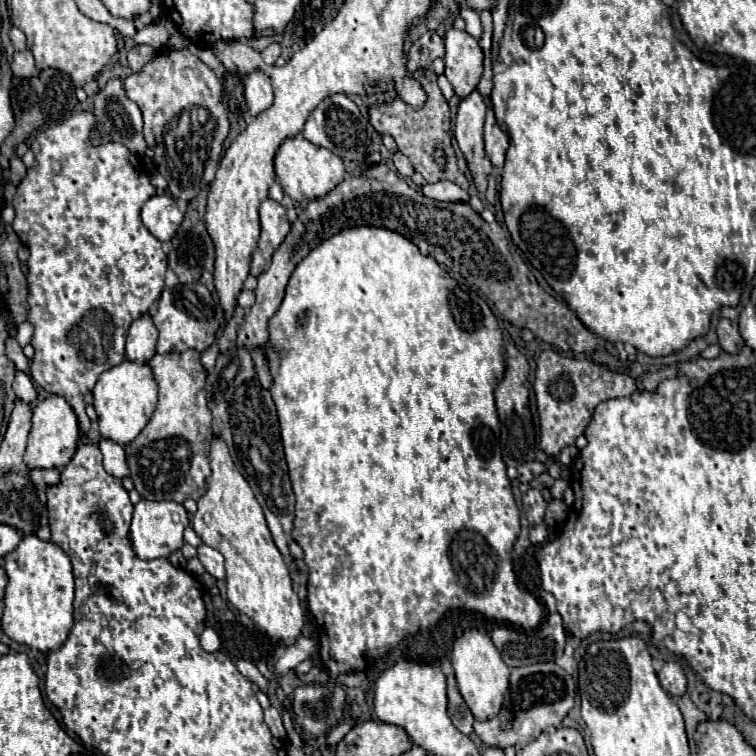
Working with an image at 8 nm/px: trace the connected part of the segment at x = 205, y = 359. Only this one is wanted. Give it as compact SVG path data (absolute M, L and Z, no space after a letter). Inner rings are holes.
M214 341L214 345L210 345L210 349L206 349L206 351L202 353L202 365L206 367L206 371L214 369L214 363L216 363L218 355L220 355L220 349L218 349L218 341Z

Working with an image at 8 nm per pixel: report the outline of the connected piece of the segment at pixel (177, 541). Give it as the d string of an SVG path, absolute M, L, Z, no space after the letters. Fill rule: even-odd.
M140 499L134 505L134 517L130 525L130 539L134 545L134 551L140 559L156 559L156 557L168 557L172 551L180 549L184 545L182 533L188 527L188 513L184 505L176 501L146 501Z

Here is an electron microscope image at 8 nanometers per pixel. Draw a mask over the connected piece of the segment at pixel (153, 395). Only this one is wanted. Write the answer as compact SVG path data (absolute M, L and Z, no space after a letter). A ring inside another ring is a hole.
M126 359L120 365L112 367L110 371L102 373L92 393L94 393L94 409L98 415L100 439L110 439L122 447L134 441L134 437L138 437L138 433L146 427L158 401L158 389L150 365L132 363Z

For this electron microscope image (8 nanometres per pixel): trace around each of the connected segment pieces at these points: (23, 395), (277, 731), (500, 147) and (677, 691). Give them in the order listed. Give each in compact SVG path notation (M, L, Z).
M16 371L16 379L14 379L14 393L18 399L26 401L26 403L32 403L36 401L36 389L34 389L34 383L30 379L28 373L24 371Z
M268 707L268 709L264 711L264 721L266 721L266 725L270 727L270 731L272 731L274 737L278 737L278 739L286 737L286 731L284 731L284 727L282 727L282 717L280 717L280 713L278 713L274 707Z
M486 111L486 121L484 121L484 143L486 143L486 155L492 161L494 167L504 167L504 155L508 149L508 135L498 127L494 119L494 111Z
M676 661L664 663L660 673L658 673L658 679L660 679L660 685L670 695L684 695L686 693L686 675Z

